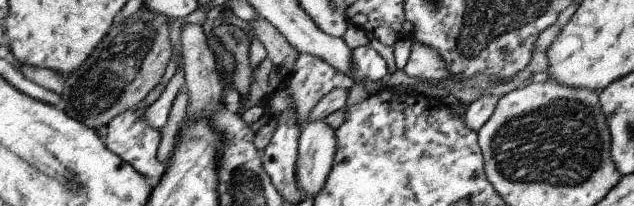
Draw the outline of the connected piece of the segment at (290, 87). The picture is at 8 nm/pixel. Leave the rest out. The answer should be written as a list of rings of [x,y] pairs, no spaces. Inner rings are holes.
[[[299,54],[294,61],[293,73],[278,88],[271,91],[271,94],[265,97],[263,114],[257,121],[248,125],[248,128],[252,131],[253,145],[259,151],[263,151],[263,148],[269,143],[272,133],[278,125],[280,114],[284,110],[293,108],[294,118],[299,127],[302,128],[303,123],[308,119],[309,112],[315,107],[315,104],[321,97],[329,93],[333,88],[348,89],[353,83],[354,81],[349,76],[335,71],[326,61],[309,54]]]

